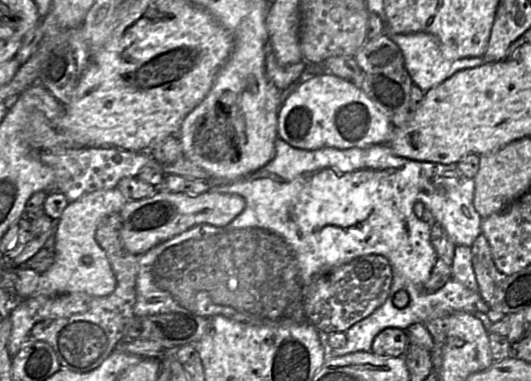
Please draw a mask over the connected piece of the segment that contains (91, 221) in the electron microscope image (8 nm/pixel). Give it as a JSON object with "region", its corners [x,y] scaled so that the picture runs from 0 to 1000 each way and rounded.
{"region":[[[218,493],[183,499],[130,530],[107,580],[100,690],[75,719],[70,756],[60,777],[107,777],[158,766],[196,780],[218,753],[218,732],[198,659],[181,633],[181,601],[200,567],[224,559],[241,525]]]}

